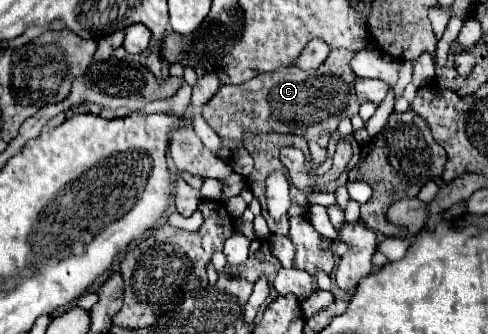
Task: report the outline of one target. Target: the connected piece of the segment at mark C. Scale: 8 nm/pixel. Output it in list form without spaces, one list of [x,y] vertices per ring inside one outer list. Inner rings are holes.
[[[332,49],[328,59],[318,69],[302,71],[298,67],[288,67],[288,71],[264,73],[240,85],[222,85],[202,109],[208,125],[222,139],[222,159],[242,177],[250,175],[250,165],[240,165],[244,131],[254,135],[294,133],[302,135],[306,141],[316,141],[320,147],[326,147],[332,133],[338,129],[338,123],[358,115],[360,101],[354,93],[356,73],[350,67],[354,55],[356,51],[350,49]],[[224,147],[230,149],[232,155],[224,155]]]

